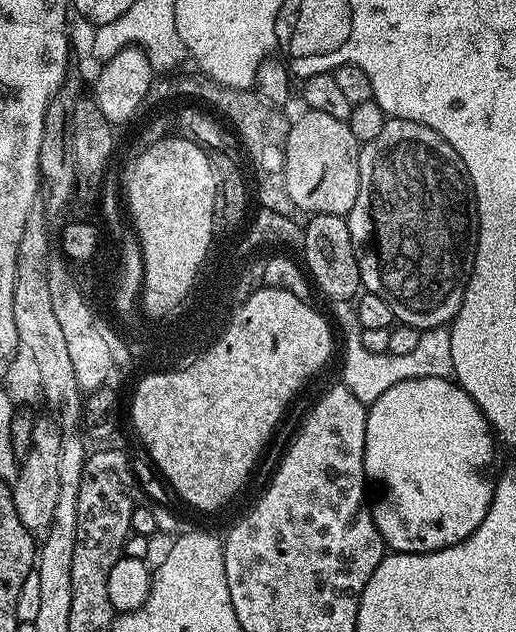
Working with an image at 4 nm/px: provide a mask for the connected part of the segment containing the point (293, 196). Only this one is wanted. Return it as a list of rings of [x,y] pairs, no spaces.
[[[305,109],[300,119],[288,128],[284,149],[286,192],[292,206],[305,215],[343,214],[347,216],[358,200],[360,187],[360,143],[347,122],[334,120],[326,112]]]

